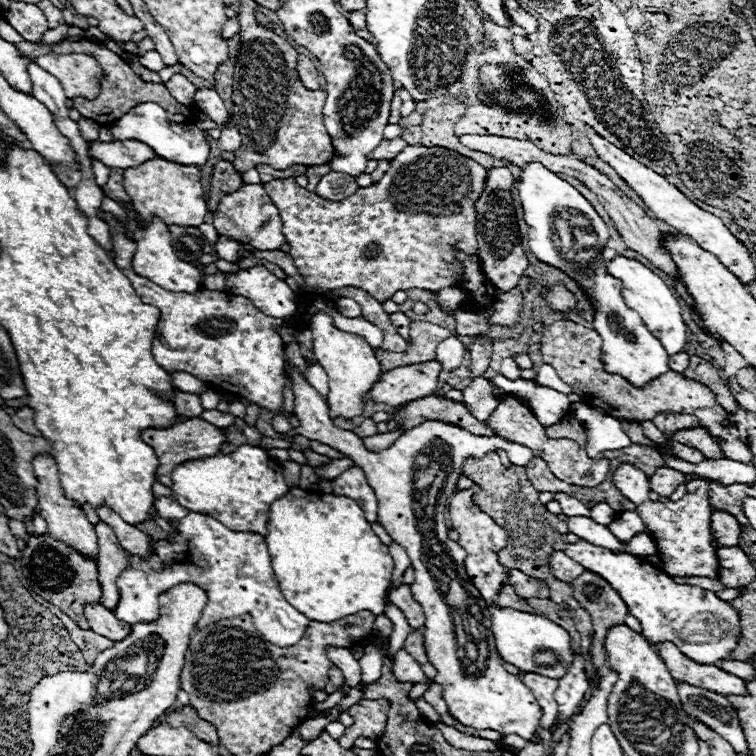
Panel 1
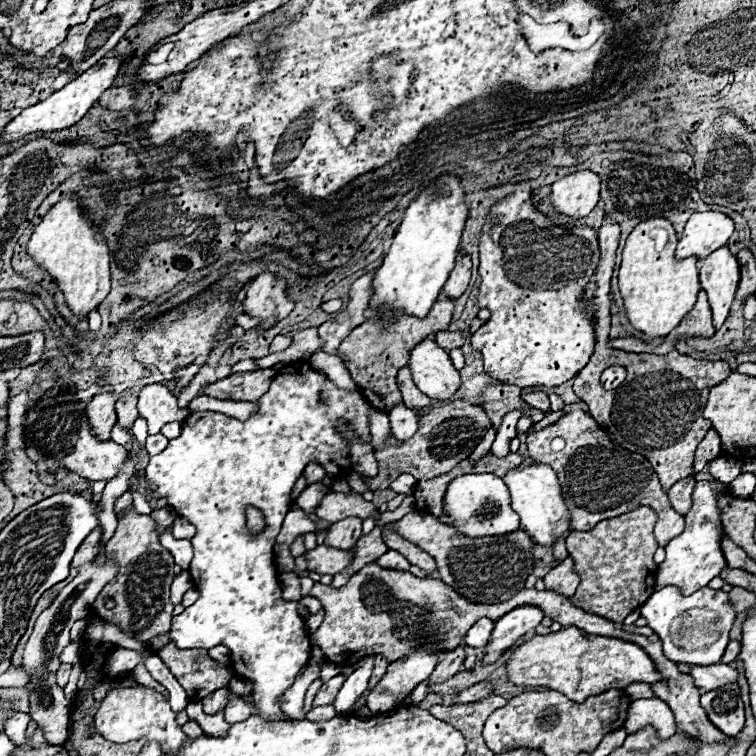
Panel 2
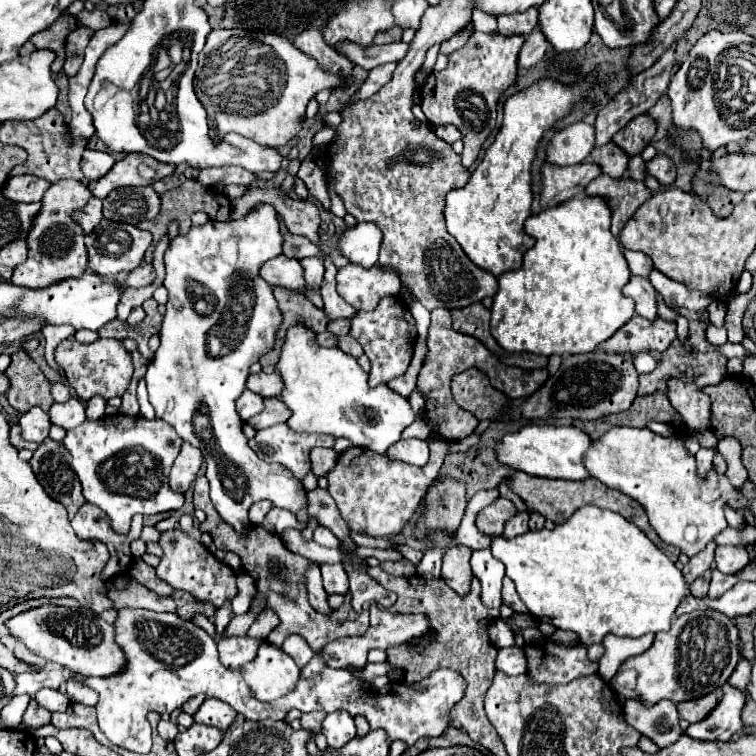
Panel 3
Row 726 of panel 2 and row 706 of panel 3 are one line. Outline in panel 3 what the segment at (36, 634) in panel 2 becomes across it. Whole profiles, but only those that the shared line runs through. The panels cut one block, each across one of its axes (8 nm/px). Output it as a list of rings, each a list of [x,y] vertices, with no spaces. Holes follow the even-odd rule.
[[[40,690],[36,694],[36,700],[38,700],[38,704],[42,708],[46,708],[50,712],[64,712],[68,708],[68,704],[70,704],[68,696],[64,692],[60,692],[60,690]]]

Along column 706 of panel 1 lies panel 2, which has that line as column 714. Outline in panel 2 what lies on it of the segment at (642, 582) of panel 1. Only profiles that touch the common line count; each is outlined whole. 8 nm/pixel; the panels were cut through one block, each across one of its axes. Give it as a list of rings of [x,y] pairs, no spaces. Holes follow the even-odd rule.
[[[674,586],[654,592],[642,606],[640,614],[646,626],[652,628],[662,640],[662,650],[668,660],[676,664],[718,664],[726,644],[730,642],[728,632],[734,624],[734,610],[728,602],[728,594],[722,590],[700,588],[704,592],[694,592],[682,596]]]

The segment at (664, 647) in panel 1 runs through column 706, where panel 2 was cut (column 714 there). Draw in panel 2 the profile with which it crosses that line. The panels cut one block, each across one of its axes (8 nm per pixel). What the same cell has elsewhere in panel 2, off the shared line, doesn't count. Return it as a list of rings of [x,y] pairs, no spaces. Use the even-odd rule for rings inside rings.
[[[728,664],[712,666],[692,666],[690,676],[694,676],[694,686],[708,692],[712,688],[722,688],[724,684],[734,684],[738,680],[738,670]]]

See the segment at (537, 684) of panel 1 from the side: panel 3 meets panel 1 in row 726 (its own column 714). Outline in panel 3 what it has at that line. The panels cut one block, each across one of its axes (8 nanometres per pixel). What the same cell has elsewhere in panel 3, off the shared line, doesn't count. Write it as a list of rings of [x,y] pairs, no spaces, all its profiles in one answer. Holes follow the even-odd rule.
[[[710,542],[700,554],[692,556],[690,562],[682,568],[682,574],[684,574],[684,578],[686,578],[688,584],[692,584],[700,574],[704,574],[706,570],[710,570],[710,564],[714,560],[714,550],[716,550],[716,544]]]

